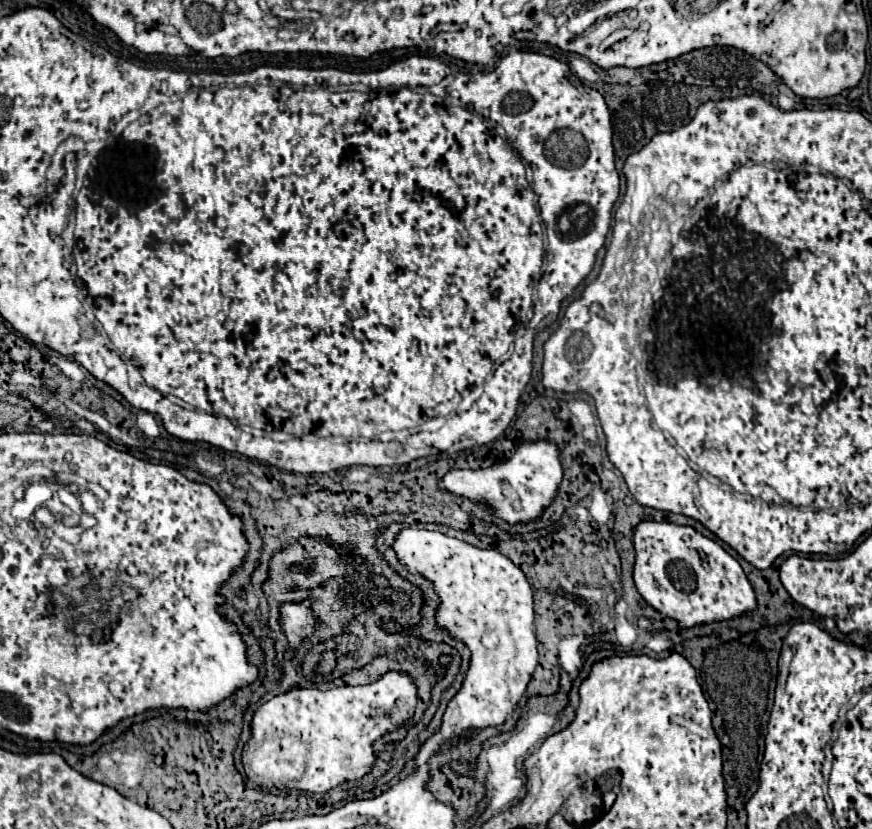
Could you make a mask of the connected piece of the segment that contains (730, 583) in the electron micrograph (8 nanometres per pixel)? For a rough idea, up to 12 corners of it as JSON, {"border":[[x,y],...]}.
{"border":[[640,522],[634,582],[680,630],[756,610],[742,566],[690,526]]}

